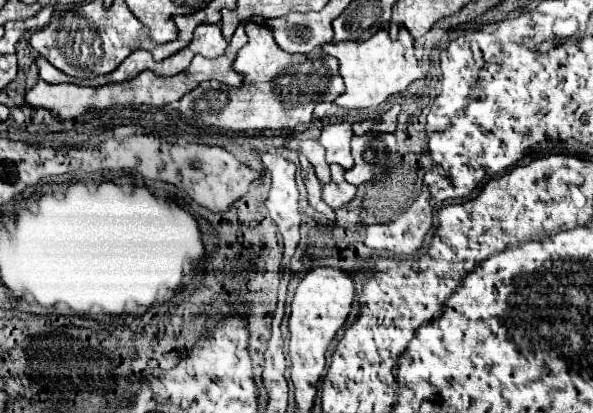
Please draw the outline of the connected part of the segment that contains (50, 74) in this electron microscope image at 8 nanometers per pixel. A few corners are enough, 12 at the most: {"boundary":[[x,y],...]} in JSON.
{"boundary":[[37,59],[41,79],[45,83],[75,83],[63,71],[57,71],[45,59]]}

